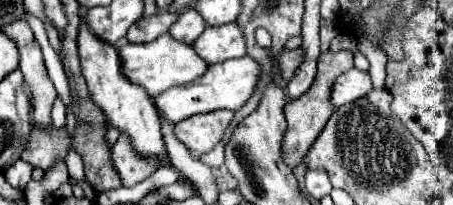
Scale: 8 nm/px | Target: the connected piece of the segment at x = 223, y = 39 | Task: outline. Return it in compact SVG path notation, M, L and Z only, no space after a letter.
M237 23L207 27L191 47L209 65L245 55L245 39Z

